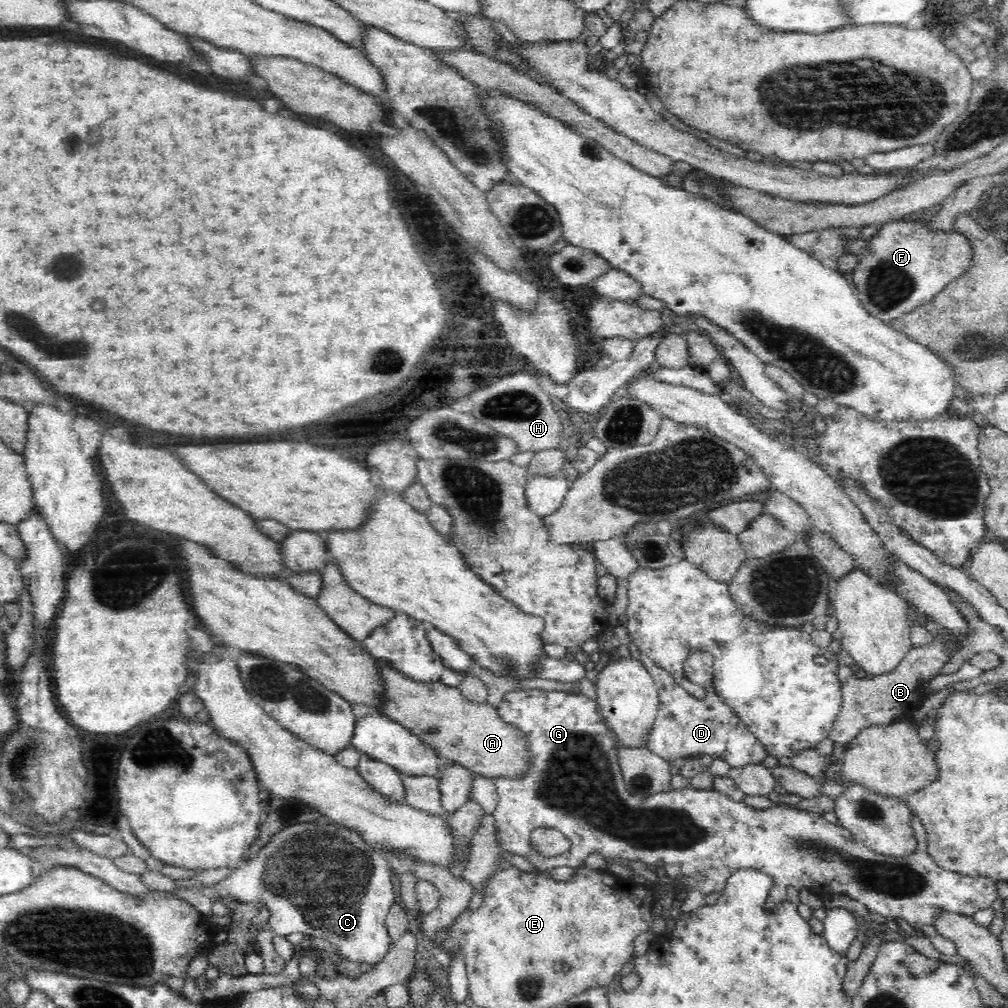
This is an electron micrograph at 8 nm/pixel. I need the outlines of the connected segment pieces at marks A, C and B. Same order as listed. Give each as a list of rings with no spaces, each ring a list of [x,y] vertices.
[[[377,660],[377,662],[381,664],[381,674],[386,679],[386,704],[384,704],[382,714],[410,730],[425,744],[432,747],[440,757],[455,761],[474,775],[488,779],[516,780],[516,778],[524,778],[532,770],[534,761],[530,757],[532,751],[530,751],[529,738],[522,730],[515,728],[510,721],[502,719],[498,709],[487,701],[478,703],[468,700],[462,696],[459,687],[446,686],[440,681],[427,683],[410,680],[399,671],[388,667],[384,661]]]
[[[320,820],[318,824],[298,824],[288,826],[274,836],[258,854],[249,851],[238,867],[218,884],[202,890],[182,889],[175,893],[194,905],[202,915],[211,916],[212,904],[226,898],[238,901],[250,901],[266,906],[270,912],[268,928],[273,934],[286,936],[293,932],[308,934],[311,937],[328,940],[340,956],[352,962],[378,964],[388,954],[392,946],[392,937],[388,932],[385,920],[388,909],[394,899],[392,890],[392,866],[380,852],[368,846],[357,832],[343,826],[328,824]]]
[[[934,640],[908,654],[893,672],[881,676],[851,677],[842,684],[842,708],[833,724],[829,739],[845,748],[866,728],[872,725],[887,725],[891,722],[910,719],[913,712],[920,710],[928,696],[928,684],[942,675],[942,668],[956,652],[955,644]]]

